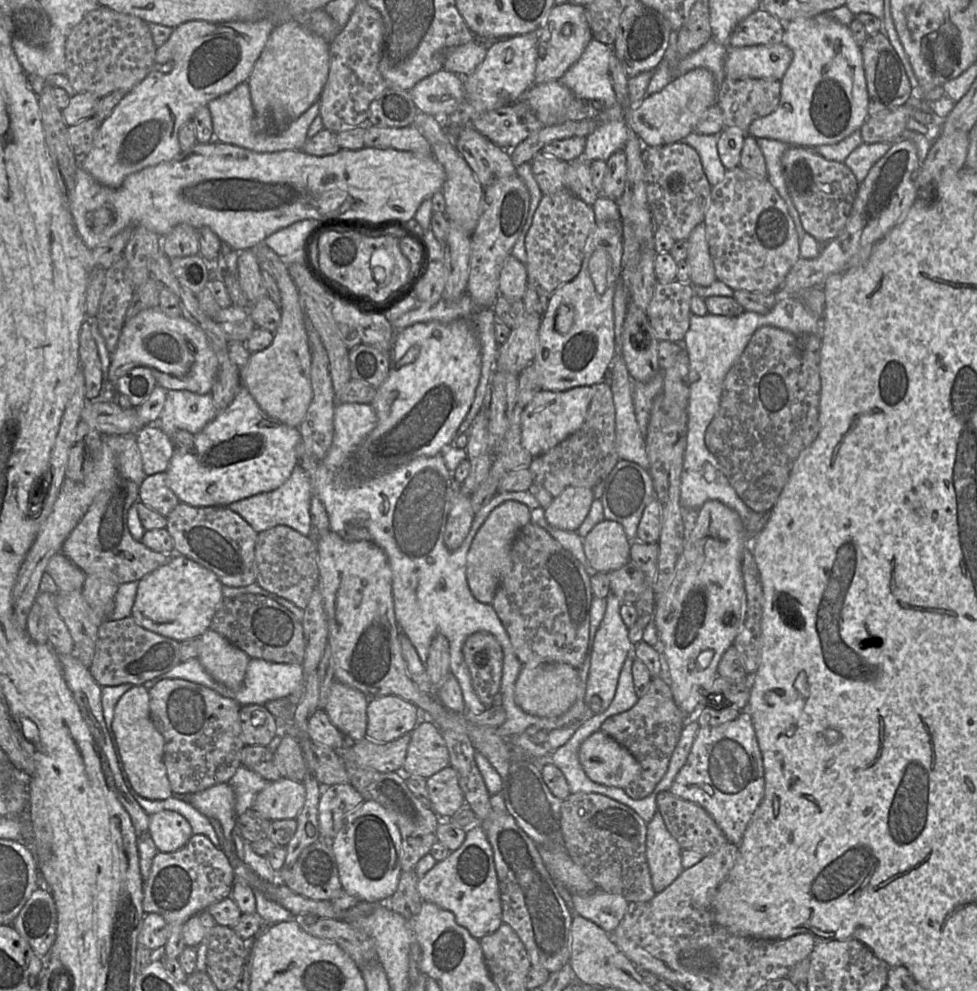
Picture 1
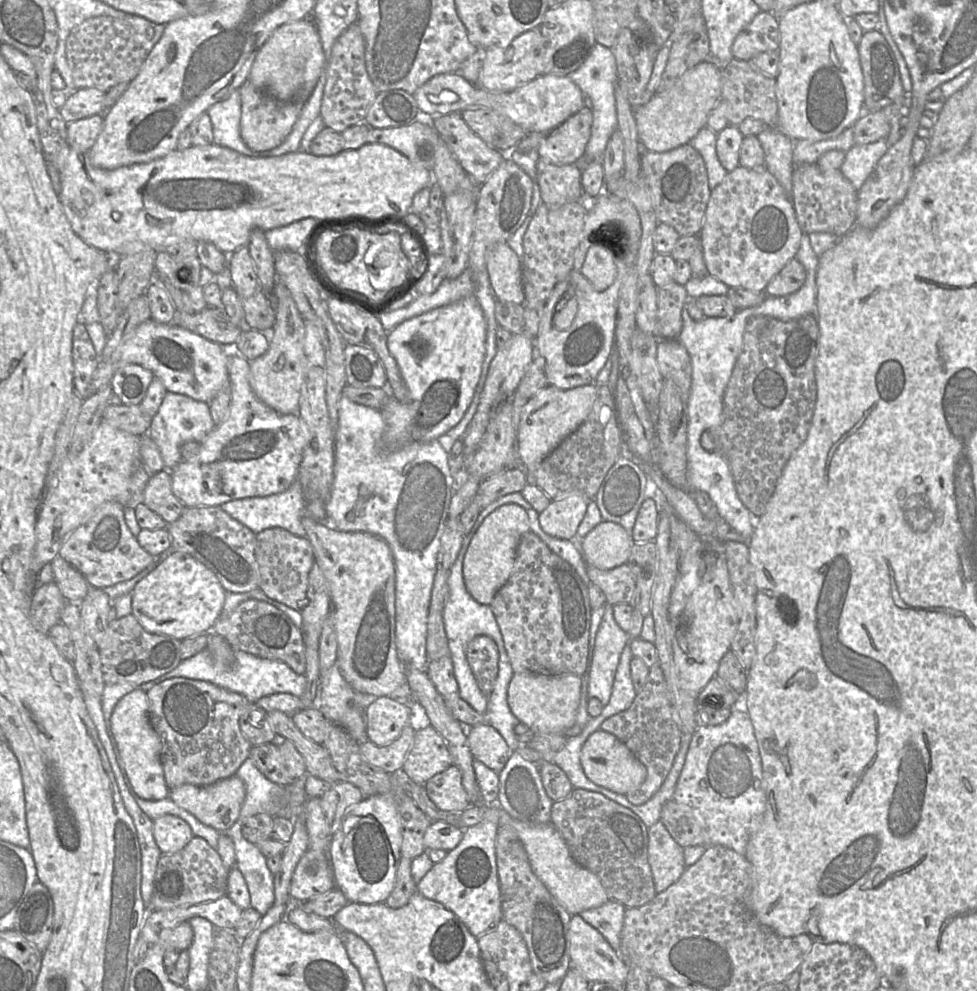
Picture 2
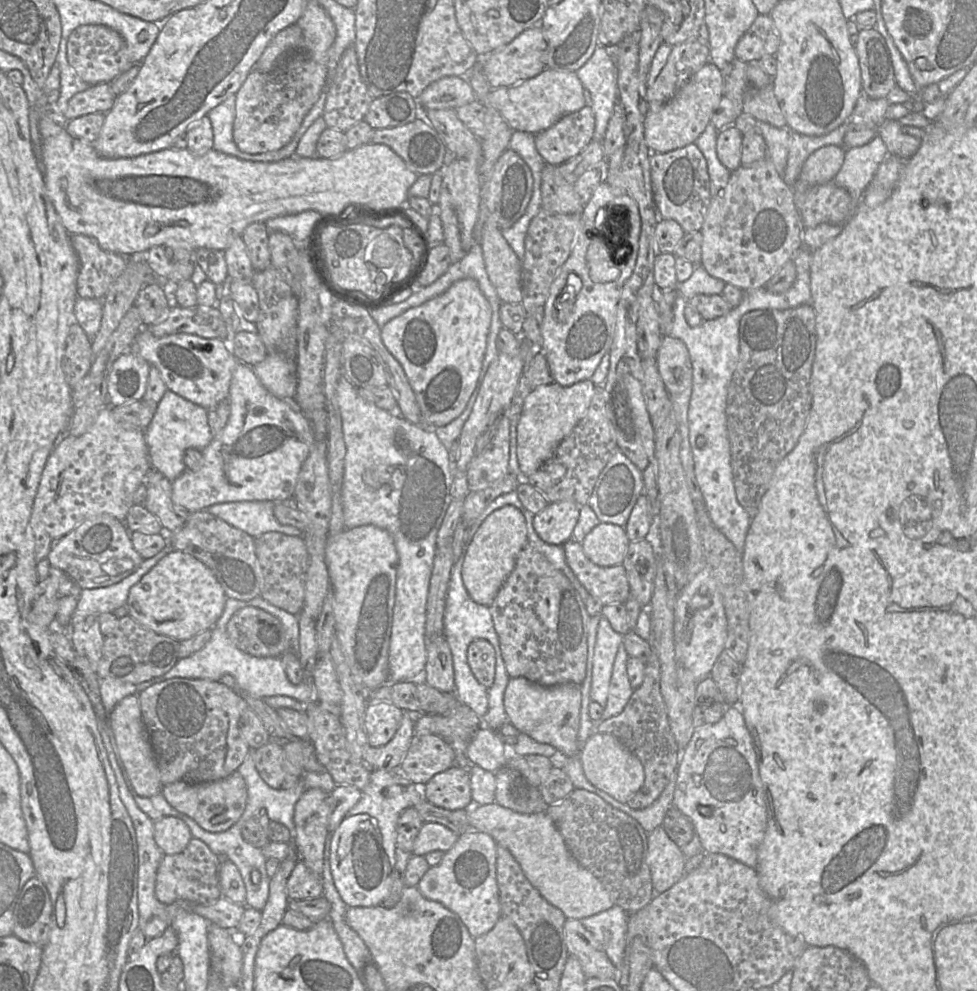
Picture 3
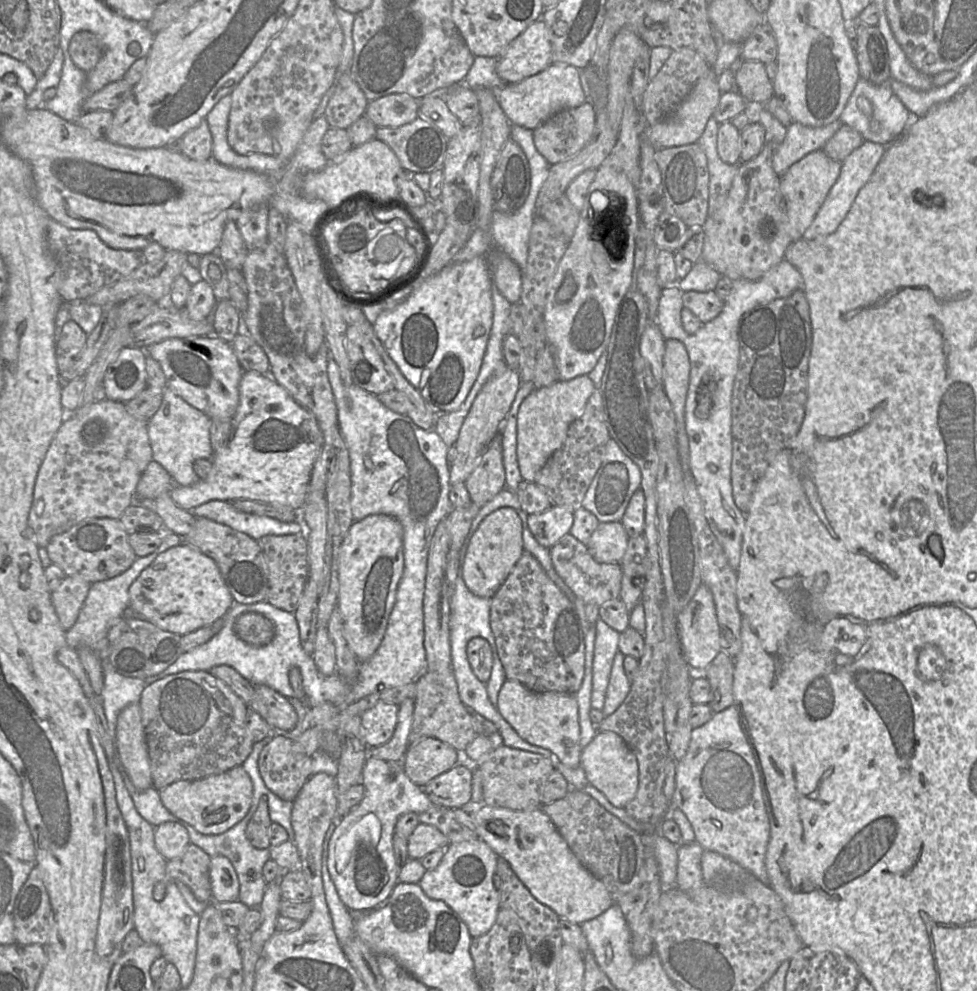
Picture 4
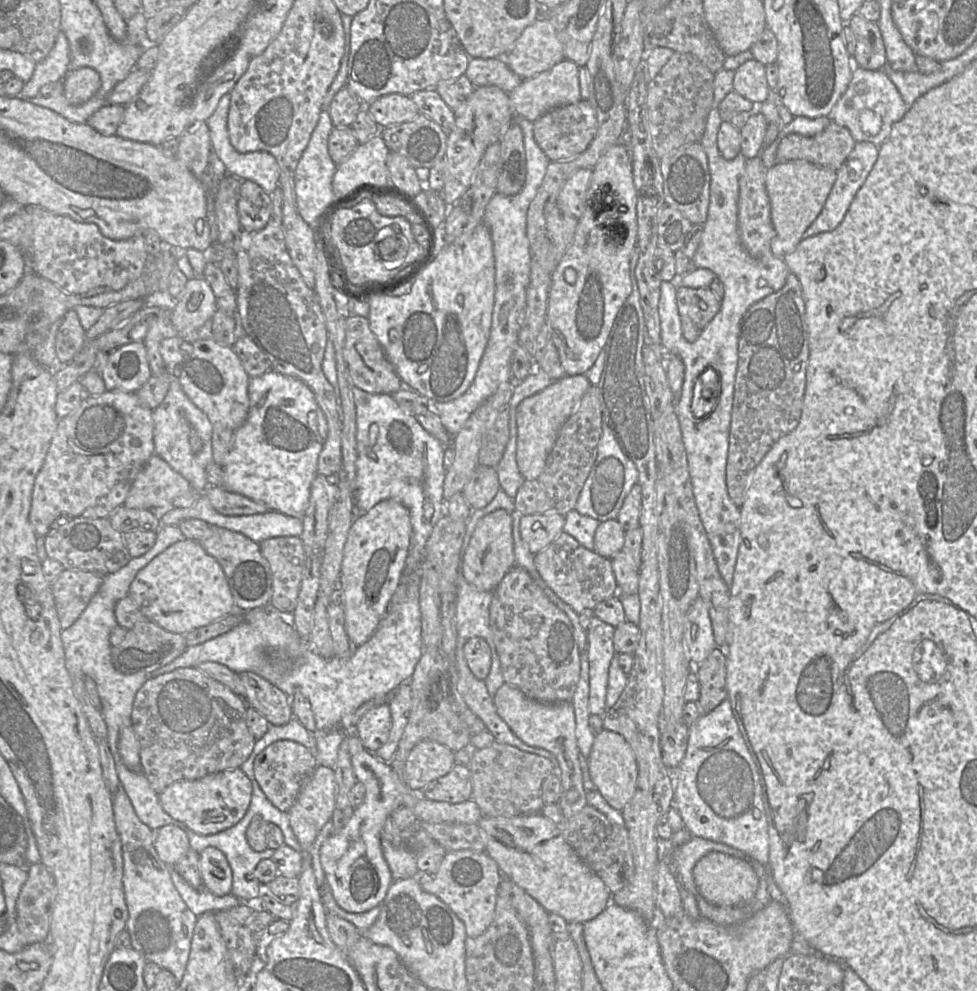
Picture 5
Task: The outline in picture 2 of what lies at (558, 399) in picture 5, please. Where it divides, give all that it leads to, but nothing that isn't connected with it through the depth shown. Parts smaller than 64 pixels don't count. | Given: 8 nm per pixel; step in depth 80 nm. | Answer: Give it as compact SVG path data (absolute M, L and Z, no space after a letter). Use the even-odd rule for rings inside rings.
M594 383L571 389L547 385L525 403L517 429L517 455L524 469L534 467L585 420L597 394Z

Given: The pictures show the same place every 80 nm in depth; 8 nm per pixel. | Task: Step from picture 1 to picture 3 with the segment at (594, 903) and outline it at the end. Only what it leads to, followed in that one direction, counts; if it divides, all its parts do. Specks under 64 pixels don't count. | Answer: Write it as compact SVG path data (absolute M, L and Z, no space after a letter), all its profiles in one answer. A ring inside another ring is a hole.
M614 904L605 911L580 920L620 971L626 947L627 918L628 914Z

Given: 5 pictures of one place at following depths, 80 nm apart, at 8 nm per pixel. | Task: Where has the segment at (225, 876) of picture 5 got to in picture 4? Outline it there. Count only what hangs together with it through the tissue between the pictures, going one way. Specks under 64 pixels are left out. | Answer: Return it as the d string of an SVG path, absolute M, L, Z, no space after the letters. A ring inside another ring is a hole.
M225 856L211 857L210 880L212 902L233 902L239 898L239 879L231 861Z

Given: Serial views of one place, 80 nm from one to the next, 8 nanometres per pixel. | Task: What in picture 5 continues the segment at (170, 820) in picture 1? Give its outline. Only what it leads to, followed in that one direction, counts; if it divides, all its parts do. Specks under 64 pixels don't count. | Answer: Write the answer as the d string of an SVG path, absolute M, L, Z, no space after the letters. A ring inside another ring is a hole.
M165 825L154 831L154 848L168 866L176 864L190 849L187 834L175 825Z

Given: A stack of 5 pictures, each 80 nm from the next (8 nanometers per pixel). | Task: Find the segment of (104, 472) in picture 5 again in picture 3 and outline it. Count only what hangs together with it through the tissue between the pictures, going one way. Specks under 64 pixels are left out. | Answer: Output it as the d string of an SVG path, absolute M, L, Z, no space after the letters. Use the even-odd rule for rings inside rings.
M107 406L99 412L95 422L85 434L77 437L72 436L68 433L63 434L59 438L58 442L56 443L54 449L52 450L51 454L49 455L45 463L32 506L32 512L29 523L35 541L36 561L39 562L42 559L47 558L51 549L62 536L68 534L79 523L81 523L84 520L87 520L90 517L96 517L101 514L109 514L125 523L126 515L130 508L134 505L134 492L137 489L137 487L145 481L145 476L151 469L152 467L150 462L149 449L146 442L146 431L141 430L136 426L130 424L122 424L119 421L117 421L112 413L112 406Z

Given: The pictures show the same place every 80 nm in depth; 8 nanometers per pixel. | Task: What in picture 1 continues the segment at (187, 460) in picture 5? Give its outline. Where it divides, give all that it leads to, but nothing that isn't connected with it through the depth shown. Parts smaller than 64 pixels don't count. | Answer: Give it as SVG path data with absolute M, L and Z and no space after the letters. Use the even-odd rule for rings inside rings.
M168 390L163 410L154 425L170 439L180 429L196 435L215 419L217 414L211 393Z

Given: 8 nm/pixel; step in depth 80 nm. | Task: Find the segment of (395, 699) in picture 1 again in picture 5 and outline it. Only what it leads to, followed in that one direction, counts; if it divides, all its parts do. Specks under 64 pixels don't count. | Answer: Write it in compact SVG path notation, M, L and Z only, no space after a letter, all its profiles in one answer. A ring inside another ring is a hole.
M382 704L369 709L362 715L355 726L355 733L364 748L375 753L388 740L391 723L389 705Z

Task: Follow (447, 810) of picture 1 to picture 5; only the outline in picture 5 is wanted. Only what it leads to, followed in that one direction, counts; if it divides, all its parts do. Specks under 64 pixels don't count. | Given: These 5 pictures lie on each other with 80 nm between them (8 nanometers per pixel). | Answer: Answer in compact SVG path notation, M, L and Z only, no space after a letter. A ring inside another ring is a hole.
M456 763L444 776L422 789L422 795L433 801L457 804L471 799L471 772L467 765Z

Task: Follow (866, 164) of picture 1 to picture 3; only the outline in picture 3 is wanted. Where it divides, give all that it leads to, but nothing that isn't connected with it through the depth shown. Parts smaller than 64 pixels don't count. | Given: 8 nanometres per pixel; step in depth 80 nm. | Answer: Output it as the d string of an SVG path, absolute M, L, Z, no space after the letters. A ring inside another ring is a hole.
M878 135L865 145L845 149L843 165L833 181L847 190L853 209L860 204L863 192L887 156L887 147Z

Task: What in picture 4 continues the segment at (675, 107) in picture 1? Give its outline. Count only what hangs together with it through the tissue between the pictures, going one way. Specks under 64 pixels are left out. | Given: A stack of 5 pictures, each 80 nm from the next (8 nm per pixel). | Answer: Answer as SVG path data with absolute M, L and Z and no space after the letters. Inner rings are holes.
M711 67L711 70L697 81L689 95L670 116L656 125L646 125L646 138L655 150L697 143L707 121L714 113L721 95L718 74Z

